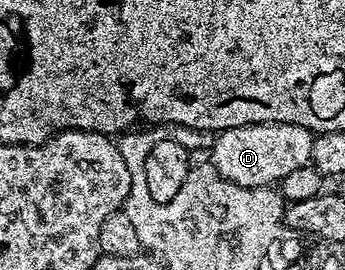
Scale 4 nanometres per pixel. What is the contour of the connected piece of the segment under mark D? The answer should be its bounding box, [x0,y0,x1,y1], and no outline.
[209,124,315,188]

